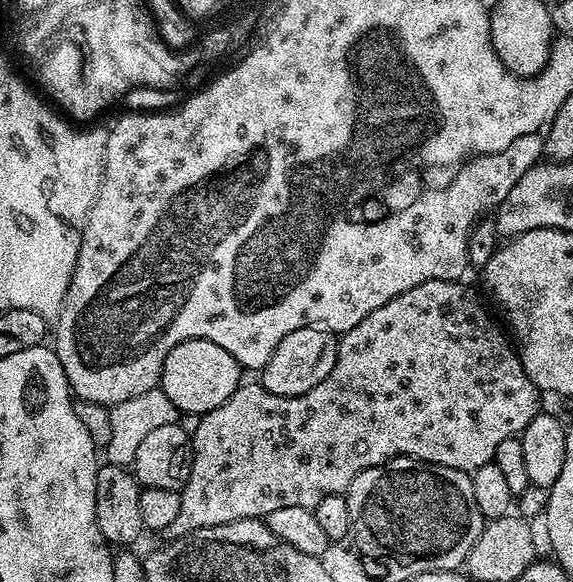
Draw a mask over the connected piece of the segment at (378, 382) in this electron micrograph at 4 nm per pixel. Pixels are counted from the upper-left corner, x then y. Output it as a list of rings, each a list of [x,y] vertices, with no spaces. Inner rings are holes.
[[[457,280],[420,282],[420,286],[412,286],[412,290],[396,294],[392,302],[384,302],[380,310],[372,310],[372,314],[368,314],[364,322],[359,322],[357,326],[352,326],[352,330],[341,333],[336,366],[332,366],[332,374],[328,374],[324,382],[312,386],[312,390],[304,394],[281,396],[272,394],[262,387],[261,383],[243,383],[228,398],[228,402],[216,406],[216,410],[201,413],[200,426],[196,426],[196,430],[192,433],[194,456],[190,459],[188,482],[180,490],[182,494],[180,514],[165,529],[165,535],[170,538],[186,536],[198,528],[220,526],[237,520],[257,520],[272,514],[272,510],[281,510],[284,506],[304,506],[313,510],[320,502],[320,498],[337,492],[345,493],[361,472],[386,464],[395,456],[413,456],[416,460],[423,460],[425,464],[448,466],[452,470],[460,470],[467,474],[491,463],[496,454],[496,446],[500,446],[504,438],[521,434],[528,426],[528,422],[532,422],[532,418],[538,415],[540,393],[532,378],[524,374],[522,359],[518,356],[515,345],[508,339],[507,333],[494,325],[494,320],[486,313],[485,306],[464,285],[465,283]]]

